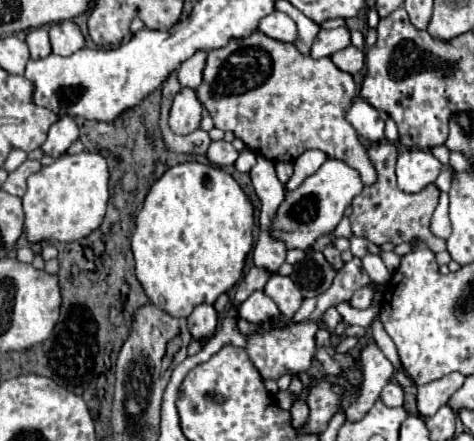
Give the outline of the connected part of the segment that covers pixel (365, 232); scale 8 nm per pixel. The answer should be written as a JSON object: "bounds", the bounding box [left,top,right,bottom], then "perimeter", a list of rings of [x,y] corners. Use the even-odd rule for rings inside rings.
{"bounds":[350,143,446,253],"perimeter":[[[376,143],[368,149],[370,161],[374,163],[376,171],[378,171],[378,181],[370,187],[364,187],[364,191],[352,201],[352,215],[350,215],[350,223],[352,223],[352,233],[358,237],[366,237],[376,245],[384,245],[388,241],[392,241],[394,245],[398,243],[408,243],[412,239],[422,239],[434,253],[446,251],[446,241],[444,239],[434,237],[430,230],[430,221],[434,207],[438,205],[438,197],[440,191],[436,185],[428,185],[424,191],[408,195],[402,193],[396,187],[396,147],[392,143]]]}

